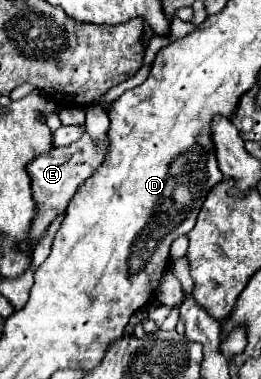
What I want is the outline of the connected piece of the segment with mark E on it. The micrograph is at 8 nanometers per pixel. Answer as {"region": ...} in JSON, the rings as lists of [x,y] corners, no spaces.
{"region":[[[84,132],[82,138],[76,140],[74,144],[64,146],[64,148],[52,148],[50,152],[40,154],[38,158],[34,158],[26,166],[26,170],[30,174],[30,180],[32,180],[32,196],[34,196],[34,202],[36,202],[36,216],[30,224],[30,242],[34,246],[46,236],[46,230],[52,224],[52,220],[58,214],[66,212],[66,206],[70,204],[70,200],[78,192],[78,188],[96,172],[98,166],[102,166],[102,162],[106,160],[108,148],[110,148],[108,136],[104,136],[102,140],[92,140]]]}

